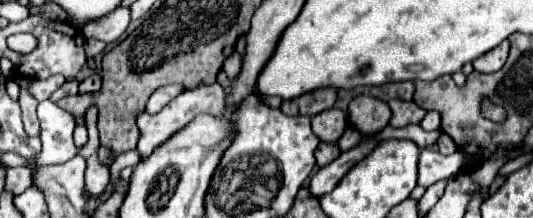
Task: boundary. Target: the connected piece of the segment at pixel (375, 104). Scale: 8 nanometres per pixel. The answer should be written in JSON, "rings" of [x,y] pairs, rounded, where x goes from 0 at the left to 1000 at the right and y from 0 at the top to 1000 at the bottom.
{"rings":[[[672,436],[653,482],[657,564],[672,583],[672,601],[679,601],[683,619],[702,619],[717,601],[728,573],[732,528],[732,491],[698,436]]]}

